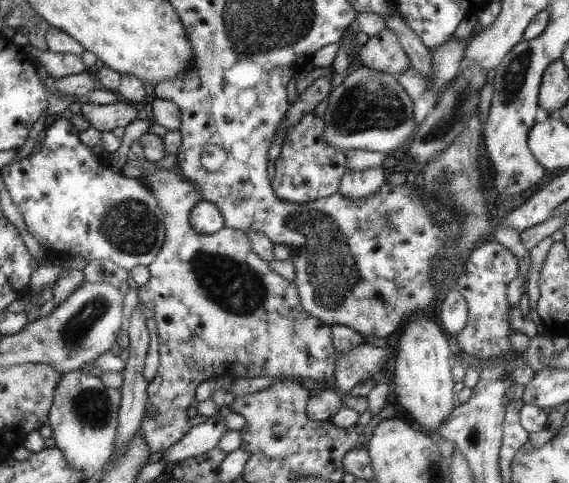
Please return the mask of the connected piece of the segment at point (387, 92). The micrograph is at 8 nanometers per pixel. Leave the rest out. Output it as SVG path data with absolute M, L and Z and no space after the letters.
M370 67L358 68L348 74L338 87L332 87L328 104L321 116L323 136L329 146L343 152L363 149L387 153L407 141L416 130L413 102L397 81L397 76Z

